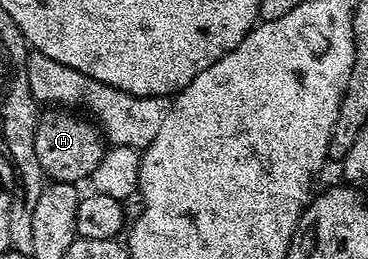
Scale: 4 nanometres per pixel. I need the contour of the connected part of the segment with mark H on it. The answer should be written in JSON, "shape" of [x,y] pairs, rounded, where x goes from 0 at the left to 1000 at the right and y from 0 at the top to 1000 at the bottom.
{"shape":[[[136,421],[103,463],[92,517],[98,544],[98,622],[109,622],[114,664],[128,695],[149,707],[198,707],[204,714],[242,695],[245,676],[272,637],[283,541],[277,510],[242,456],[179,421]]]}

